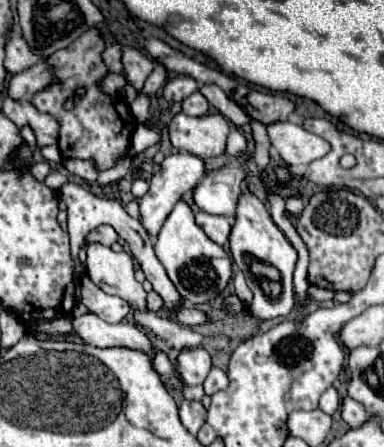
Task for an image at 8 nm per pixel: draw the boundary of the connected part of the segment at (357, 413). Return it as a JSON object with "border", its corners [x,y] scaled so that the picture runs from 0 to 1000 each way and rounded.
{"border":[[[901,886],[896,904],[891,904],[891,935],[896,935],[896,944],[906,953],[922,957],[922,953],[938,953],[958,931],[953,931],[953,917],[948,917],[948,908],[938,899]]]}

